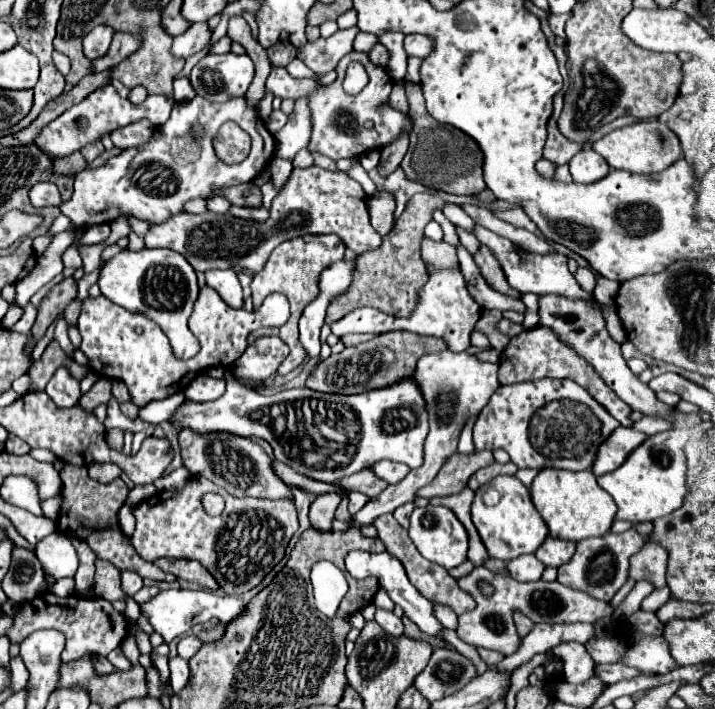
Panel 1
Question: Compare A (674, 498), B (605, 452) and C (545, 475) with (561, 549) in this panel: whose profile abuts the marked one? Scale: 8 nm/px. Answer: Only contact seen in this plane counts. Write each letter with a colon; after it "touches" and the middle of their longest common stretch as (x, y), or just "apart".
A: apart
B: apart
C: touches (563, 539)

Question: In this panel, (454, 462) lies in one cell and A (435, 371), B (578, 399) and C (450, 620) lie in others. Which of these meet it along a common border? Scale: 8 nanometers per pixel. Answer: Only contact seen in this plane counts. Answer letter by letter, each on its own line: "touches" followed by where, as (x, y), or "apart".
A: touches (437, 473)
B: touches (484, 449)
C: apart

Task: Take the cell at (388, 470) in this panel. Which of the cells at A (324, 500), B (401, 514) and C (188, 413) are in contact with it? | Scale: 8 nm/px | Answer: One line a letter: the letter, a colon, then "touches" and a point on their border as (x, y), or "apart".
A: apart
B: apart
C: touches (392, 461)

